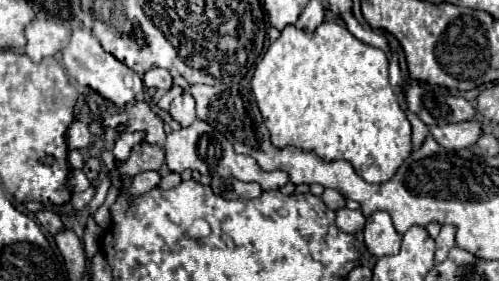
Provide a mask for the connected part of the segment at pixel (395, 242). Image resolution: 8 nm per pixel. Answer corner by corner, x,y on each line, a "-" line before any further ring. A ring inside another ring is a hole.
375,211
367,217
365,245
375,257
395,255
401,247
401,235
395,231
391,217
385,211

